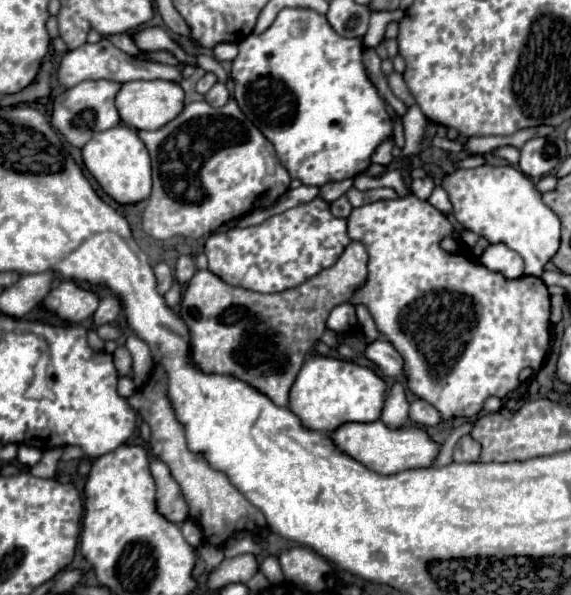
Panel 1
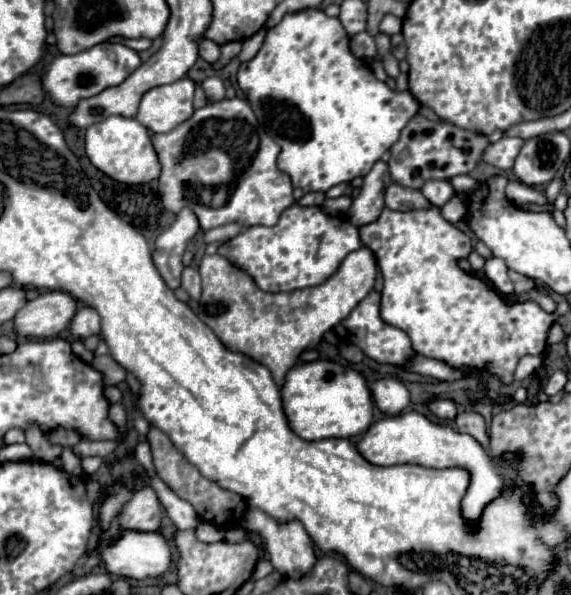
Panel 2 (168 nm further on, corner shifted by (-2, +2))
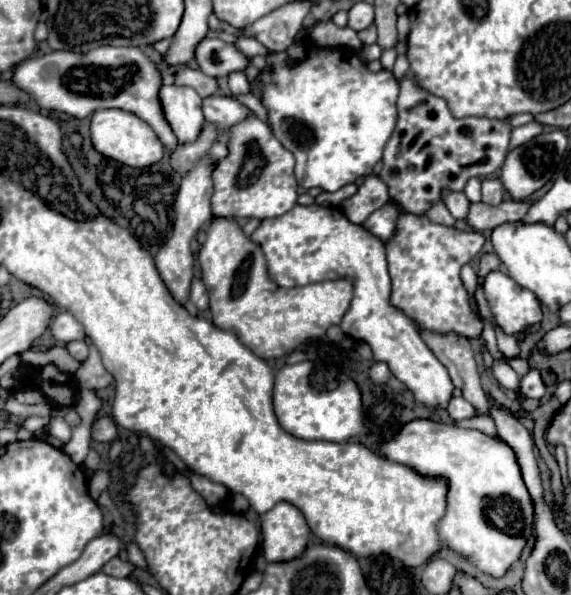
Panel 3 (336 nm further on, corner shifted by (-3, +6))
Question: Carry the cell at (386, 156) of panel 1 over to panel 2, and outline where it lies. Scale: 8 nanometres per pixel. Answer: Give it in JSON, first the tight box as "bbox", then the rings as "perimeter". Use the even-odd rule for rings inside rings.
{"bbox":[349,162,391,226],"perimeter":[[[375,162],[371,172],[365,176],[361,192],[357,198],[353,198],[351,210],[349,210],[349,220],[355,226],[369,224],[379,218],[383,210],[383,192],[387,184],[391,182],[389,178],[389,166],[387,162]]]}

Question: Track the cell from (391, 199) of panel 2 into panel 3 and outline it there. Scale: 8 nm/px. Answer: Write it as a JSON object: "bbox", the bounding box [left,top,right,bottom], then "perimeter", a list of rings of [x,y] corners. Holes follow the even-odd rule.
{"bbox":[428,204,456,226],"perimeter":[[[434,204],[430,210],[428,210],[428,216],[434,224],[444,224],[444,226],[454,226],[456,218],[448,212],[448,208],[444,204]]]}

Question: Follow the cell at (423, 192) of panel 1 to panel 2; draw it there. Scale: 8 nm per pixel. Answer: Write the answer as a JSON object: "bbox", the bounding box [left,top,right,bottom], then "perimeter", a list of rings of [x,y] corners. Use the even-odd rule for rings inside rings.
{"bbox":[421,180,455,206],"perimeter":[[[427,180],[421,186],[421,194],[435,206],[443,206],[445,202],[449,202],[455,196],[453,186],[447,180]]]}

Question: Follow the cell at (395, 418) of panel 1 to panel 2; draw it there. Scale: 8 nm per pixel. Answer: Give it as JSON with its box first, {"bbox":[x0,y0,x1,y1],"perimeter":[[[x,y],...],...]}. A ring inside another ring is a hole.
{"bbox":[371,378,409,416],"perimeter":[[[397,378],[377,380],[371,390],[377,408],[387,416],[397,416],[409,406],[409,390]]]}

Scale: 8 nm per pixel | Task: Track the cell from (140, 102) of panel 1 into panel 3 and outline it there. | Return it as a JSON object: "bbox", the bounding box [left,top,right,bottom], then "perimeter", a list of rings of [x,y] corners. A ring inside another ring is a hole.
{"bbox":[160,84,204,144],"perimeter":[[[174,84],[162,86],[160,102],[166,120],[170,122],[180,144],[196,142],[204,126],[202,98],[196,94],[196,90],[186,86],[174,86]]]}

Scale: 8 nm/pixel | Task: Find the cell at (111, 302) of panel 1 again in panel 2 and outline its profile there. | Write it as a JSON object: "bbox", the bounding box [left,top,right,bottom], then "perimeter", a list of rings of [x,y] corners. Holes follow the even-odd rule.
{"bbox":[69,304,101,338],"perimeter":[[[79,304],[77,314],[71,320],[69,328],[71,328],[71,332],[77,338],[87,338],[87,336],[99,334],[99,330],[101,330],[101,318],[99,318],[99,314],[97,314],[95,308],[85,306],[85,304]]]}

